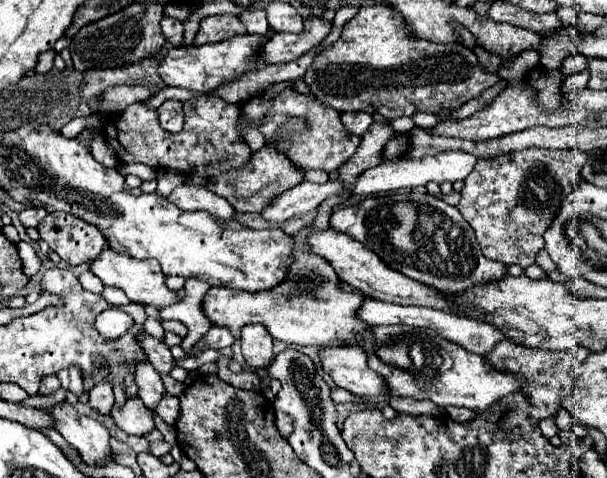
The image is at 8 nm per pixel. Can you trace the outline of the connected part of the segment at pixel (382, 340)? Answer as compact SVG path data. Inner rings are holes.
M378 326L374 330L374 336L364 342L364 352L370 358L370 368L378 370L386 378L386 384L392 386L390 392L394 396L410 396L416 400L432 400L436 406L448 408L448 406L462 406L470 408L474 412L486 412L492 408L494 402L500 402L504 396L514 394L528 386L530 382L522 374L510 374L502 370L492 370L486 366L484 356L470 354L462 350L460 346L454 346L452 342L442 342L438 334L432 330L412 328L412 326ZM384 346L406 346L408 350L412 346L420 346L424 360L412 360L414 364L410 368L398 368L394 364L384 362L376 352Z

